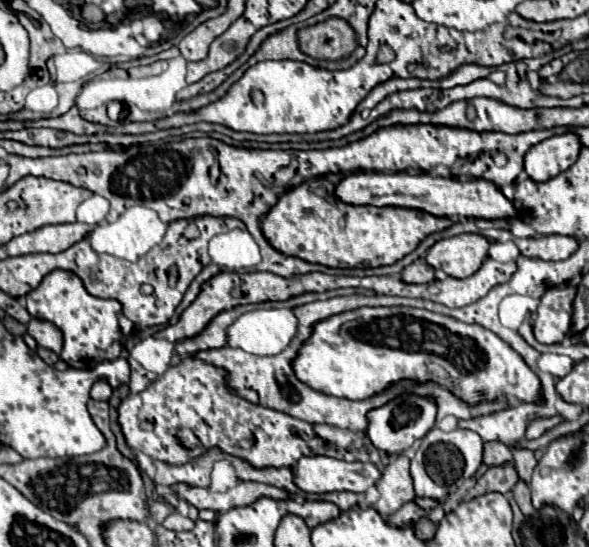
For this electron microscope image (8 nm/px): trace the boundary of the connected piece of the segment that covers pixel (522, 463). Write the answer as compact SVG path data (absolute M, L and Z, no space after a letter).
M512 449L512 451L514 451L514 465L518 469L518 475L520 475L520 479L524 479L528 483L532 477L532 469L534 469L534 465L538 465L538 461L536 461L534 453L528 449Z

